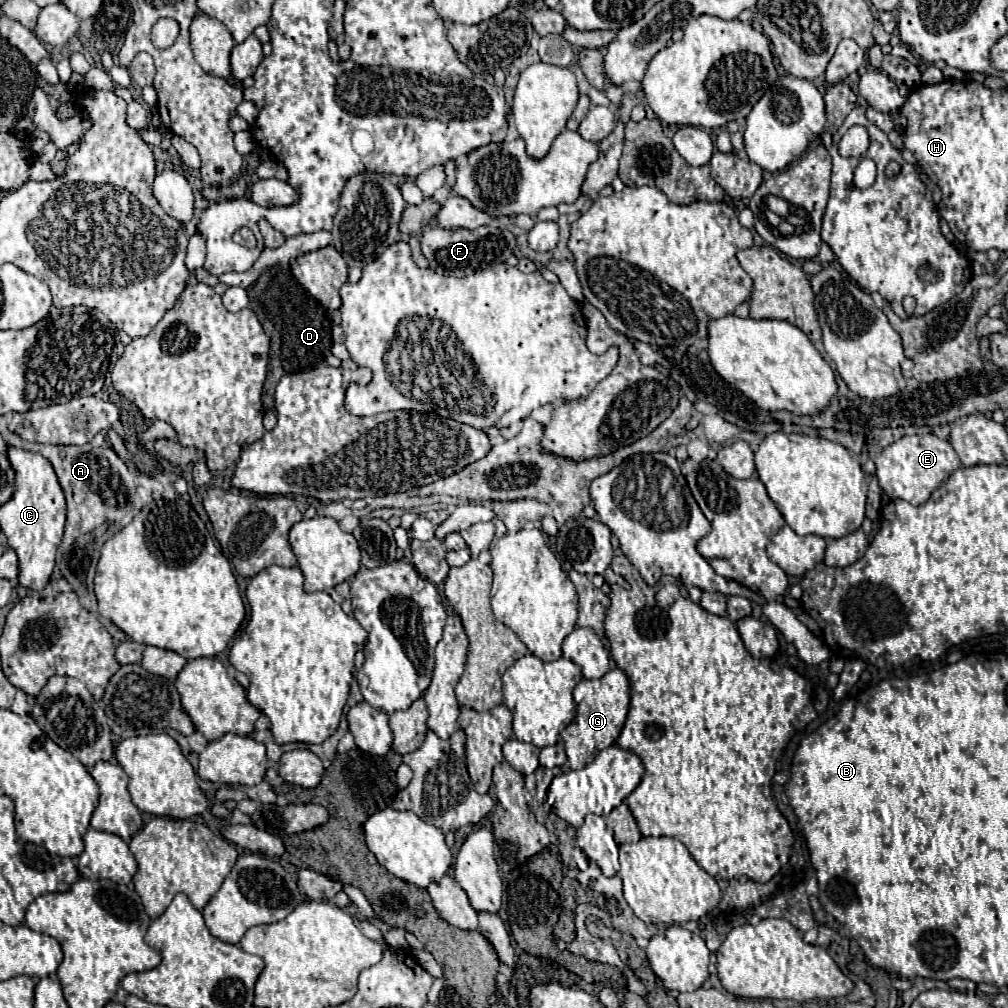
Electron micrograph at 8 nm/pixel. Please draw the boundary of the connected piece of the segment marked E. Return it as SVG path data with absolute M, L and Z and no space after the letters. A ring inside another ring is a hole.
M927 432L927 434L913 434L895 440L887 448L883 448L881 454L877 454L875 466L877 466L879 486L889 498L901 498L911 502L913 506L919 506L929 500L931 492L943 480L947 480L953 470L961 468L961 462L947 440Z

